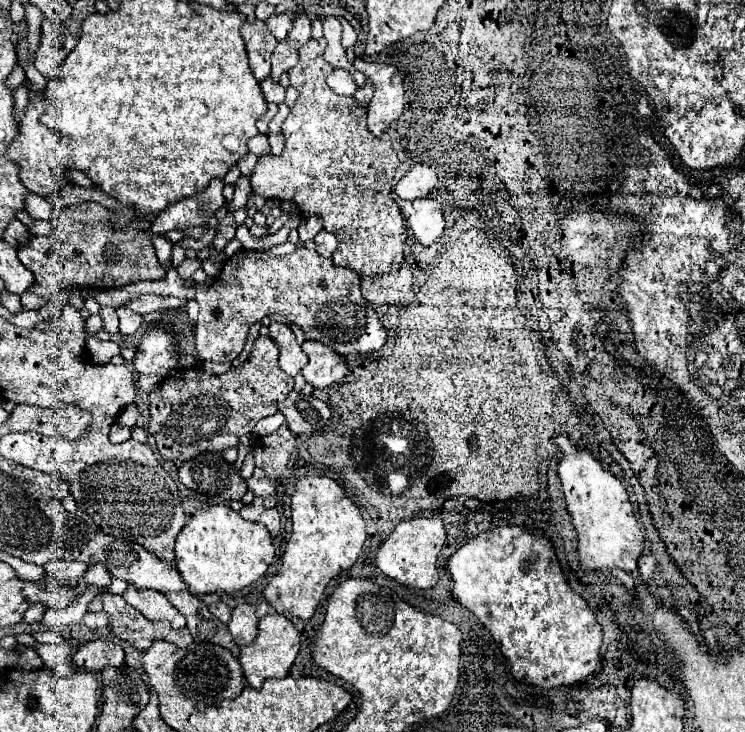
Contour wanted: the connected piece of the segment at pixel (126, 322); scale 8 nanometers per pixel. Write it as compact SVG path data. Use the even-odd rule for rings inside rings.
M118 308L118 318L120 318L120 334L124 336L132 336L138 332L140 324L142 324L142 316L128 310L128 308Z

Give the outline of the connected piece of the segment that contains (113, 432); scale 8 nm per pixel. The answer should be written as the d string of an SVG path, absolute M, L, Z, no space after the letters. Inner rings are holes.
M112 424L112 428L110 428L110 442L112 444L120 444L120 442L126 442L126 440L130 440L130 428L120 426L120 424Z

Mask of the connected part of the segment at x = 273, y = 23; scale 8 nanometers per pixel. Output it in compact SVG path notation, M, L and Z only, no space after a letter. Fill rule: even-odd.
M274 14L266 20L266 26L274 34L276 40L284 40L288 36L288 32L292 30L292 20L288 20L286 14Z

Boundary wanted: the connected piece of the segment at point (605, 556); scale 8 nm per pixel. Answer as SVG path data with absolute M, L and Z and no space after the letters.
M556 436L552 442L556 442L564 452L564 460L558 464L558 476L562 478L568 512L578 532L578 556L582 570L594 572L600 568L620 568L634 574L638 570L638 558L644 550L644 536L634 518L626 488L616 476L604 470L588 450L578 450L566 436Z

